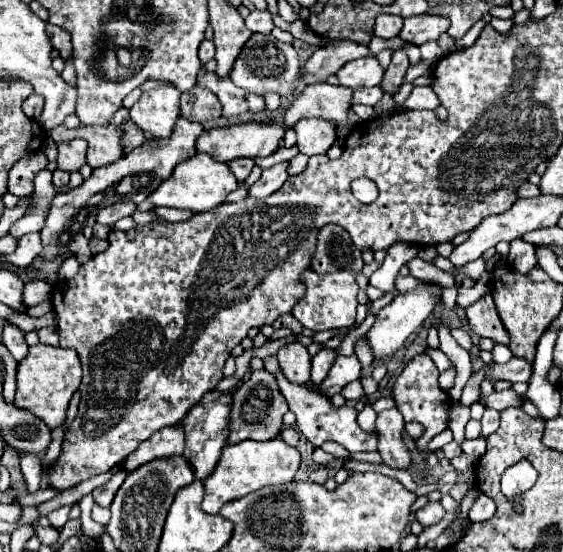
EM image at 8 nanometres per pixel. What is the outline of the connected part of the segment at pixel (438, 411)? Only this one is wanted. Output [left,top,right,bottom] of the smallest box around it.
[392,353,450,453]

